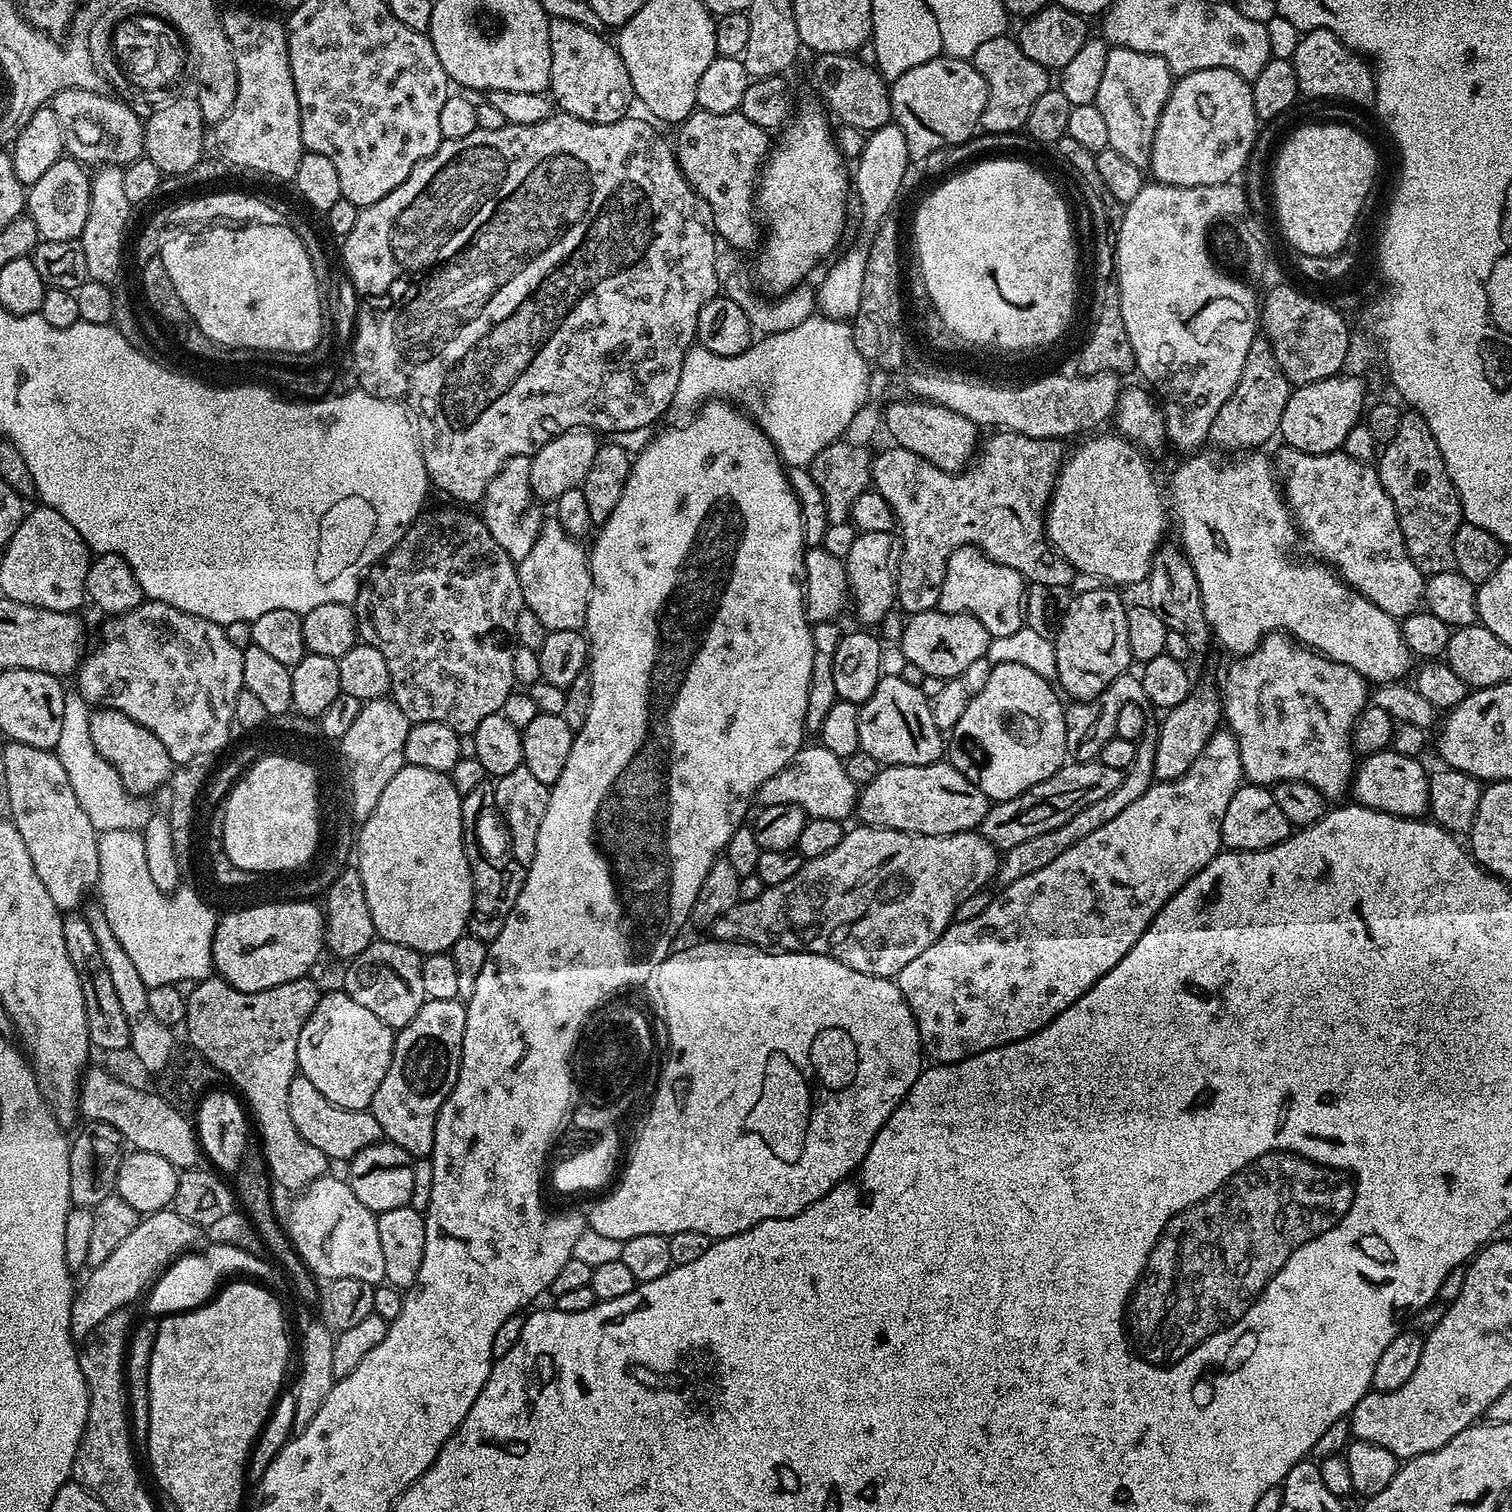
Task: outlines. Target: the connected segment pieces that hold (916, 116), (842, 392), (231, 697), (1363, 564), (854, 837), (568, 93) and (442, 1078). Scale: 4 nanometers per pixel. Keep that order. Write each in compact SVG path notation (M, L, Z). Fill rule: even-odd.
M947 54L907 70L891 81L890 91L892 119L905 135L912 160L925 160L935 151L952 148L977 135L988 97L986 78L982 78L971 59L960 60Z
M813 314L792 330L761 335L752 347L737 356L710 354L710 350L699 346L689 348L682 362L674 404L677 409L696 410L709 398L723 398L747 406L756 423L770 438L781 461L788 468L808 468L813 458L826 450L826 446L843 437L846 426L850 426L856 413L861 412L869 401L872 389L870 372L871 365L854 345L851 325L847 321ZM752 388L764 388L764 393L752 396Z
M145 599L144 603L138 605L132 612L123 612L121 616L114 616L105 619L105 621L105 624L100 628L100 641L92 649L89 647L83 653L82 659L74 673L74 679L76 679L76 684L74 684L75 691L80 693L80 697L84 699L85 703L89 706L95 706L97 709L112 708L124 715L128 715L134 722L145 727L146 730L152 731L157 736L159 744L167 744L168 748L171 748L168 755L176 756L177 759L188 759L189 757L196 756L197 753L208 752L209 749L217 748L217 745L222 744L225 733L232 726L236 699L244 686L244 679L242 678L243 651L236 648L234 642L230 642L230 638L226 638L224 628L214 622L210 622L204 616L186 614L166 602L150 599Z
M1287 446L1281 447L1281 449L1281 452L1278 453L1277 456L1274 456L1274 468L1278 473L1278 479L1282 485L1282 495L1284 499L1288 501L1288 506L1292 510L1297 529L1302 533L1303 539L1305 536L1305 538L1312 543L1313 550L1320 555L1317 557L1335 568L1345 582L1352 585L1353 588L1357 588L1359 592L1363 593L1365 598L1377 604L1382 610L1386 610L1386 614L1390 614L1397 618L1403 618L1417 611L1417 609L1421 607L1424 598L1426 578L1418 570L1418 566L1414 566L1414 562L1406 550L1406 542L1402 534L1402 526L1398 522L1398 514L1394 510L1394 502L1389 498L1386 494L1386 490L1382 486L1379 471L1377 471L1373 465L1371 468L1370 465L1363 464L1362 461L1355 460L1352 456L1347 456L1347 451L1344 450L1327 452L1326 454L1310 454L1309 452L1303 452L1297 448L1290 448Z
M871 826L849 827L844 833L842 842L834 846L834 850L829 850L822 854L822 858L814 858L804 862L799 868L798 873L788 878L785 882L780 882L777 886L766 886L761 894L754 900L740 901L722 914L713 922L710 932L713 939L720 941L734 941L752 943L757 946L769 945L770 937L775 940L777 947L783 951L810 952L818 953L823 956L833 956L836 960L842 961L846 966L858 970L862 974L871 976L887 976L895 978L906 966L906 962L914 962L922 950L929 946L934 946L936 939L948 929L949 924L953 923L956 911L975 894L979 888L984 888L995 877L997 868L1000 867L1000 856L995 846L986 837L981 836L979 831L959 832L949 836L921 836L919 832L899 832L893 828L874 828Z
M549 19L548 33L550 34L550 78L552 79L550 92L559 111L569 112L574 118L582 118L586 122L595 124L618 122L629 115L631 108L628 107L634 104L632 83L630 73L626 71L626 62L622 62L615 43L608 41L607 44L599 31L588 29L587 26L579 25L574 21Z
M425 999L411 1022L395 1033L392 1061L382 1086L374 1090L370 1110L378 1118L383 1139L402 1146L413 1158L431 1157L436 1115L454 1090L465 1030L466 1007L459 999Z

